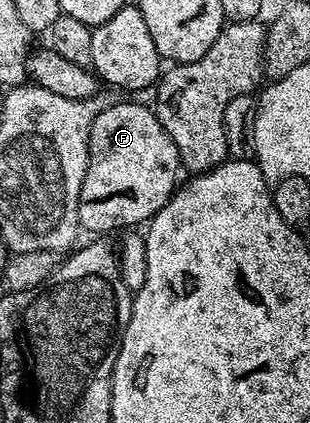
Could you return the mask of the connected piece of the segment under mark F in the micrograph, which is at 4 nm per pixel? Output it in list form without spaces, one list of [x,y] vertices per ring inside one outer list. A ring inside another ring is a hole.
[[[120,102],[101,110],[91,127],[85,151],[87,173],[85,182],[81,182],[79,199],[79,227],[84,233],[111,234],[107,232],[114,228],[127,228],[130,224],[139,223],[142,225],[160,212],[177,191],[180,183],[179,172],[181,173],[177,146],[173,146],[173,138],[169,138],[169,134],[148,105],[146,108],[143,104]]]

